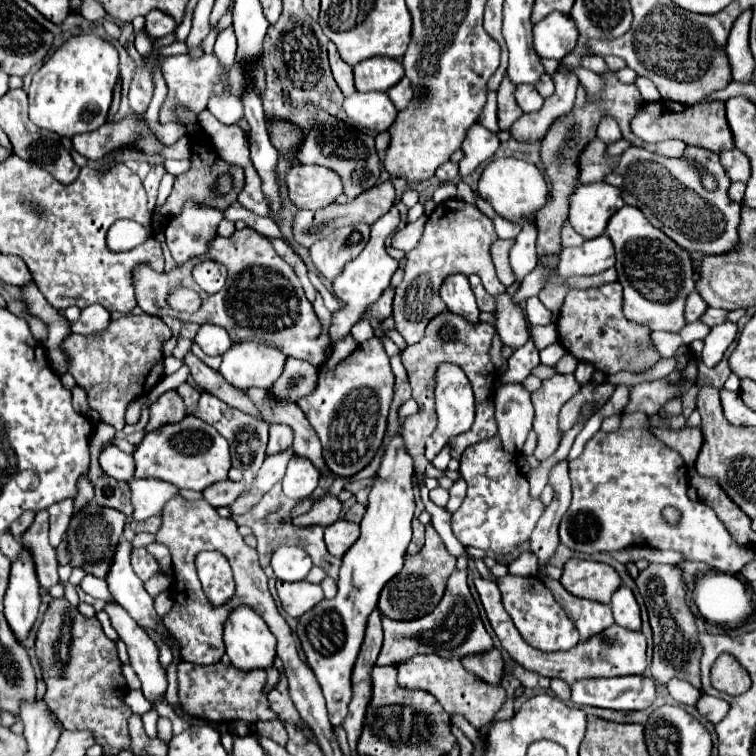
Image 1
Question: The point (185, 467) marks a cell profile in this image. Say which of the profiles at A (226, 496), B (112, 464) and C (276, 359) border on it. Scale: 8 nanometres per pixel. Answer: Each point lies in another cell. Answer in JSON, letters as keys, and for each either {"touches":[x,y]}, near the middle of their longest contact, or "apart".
{"A":{"touches":[214,483]},"B":{"touches":[134,465]},"C":"apart"}

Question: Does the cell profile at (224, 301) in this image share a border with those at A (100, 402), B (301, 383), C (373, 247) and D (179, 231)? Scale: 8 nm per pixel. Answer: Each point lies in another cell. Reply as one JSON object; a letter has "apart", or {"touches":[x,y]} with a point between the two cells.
{"A":{"touches":[153,315]},"B":{"touches":[305,360]},"C":{"touches":[329,337]},"D":{"touches":[201,256]}}

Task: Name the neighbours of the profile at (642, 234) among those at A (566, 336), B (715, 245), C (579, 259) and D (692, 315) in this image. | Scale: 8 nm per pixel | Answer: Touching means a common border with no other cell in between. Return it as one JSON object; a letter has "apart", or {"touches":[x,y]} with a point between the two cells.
{"A":{"touches":[623,312]},"B":{"touches":[657,228]},"C":{"touches":[613,247]},"D":{"touches":[684,305]}}

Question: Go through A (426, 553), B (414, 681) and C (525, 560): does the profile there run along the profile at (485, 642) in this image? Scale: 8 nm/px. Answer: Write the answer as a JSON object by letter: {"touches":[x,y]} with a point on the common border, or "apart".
{"A":{"touches":[430,611]},"B":{"touches":[430,654]},"C":"apart"}

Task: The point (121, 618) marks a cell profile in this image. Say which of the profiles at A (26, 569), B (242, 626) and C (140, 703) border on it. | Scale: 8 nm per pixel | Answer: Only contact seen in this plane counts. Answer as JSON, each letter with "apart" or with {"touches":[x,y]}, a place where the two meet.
{"A":"apart","B":"apart","C":{"touches":[145,696]}}

